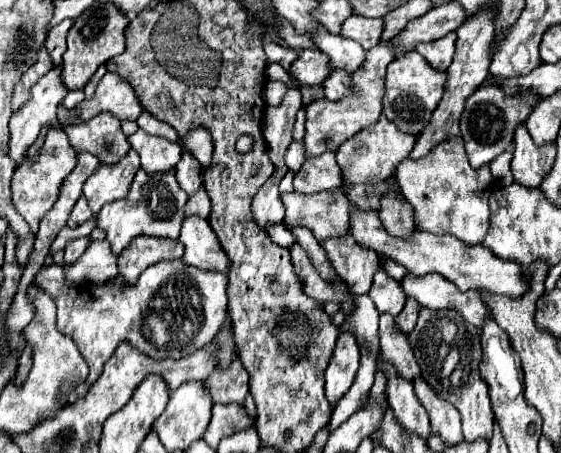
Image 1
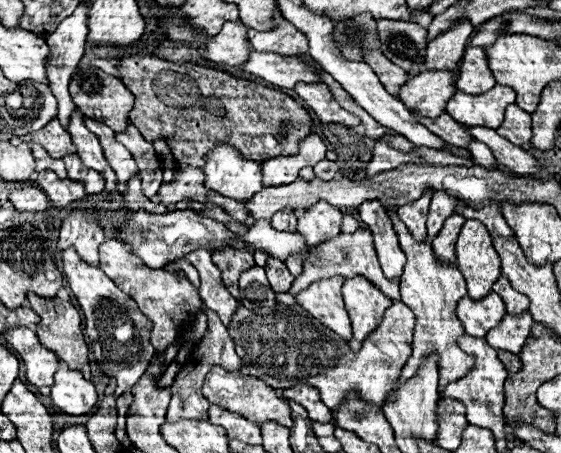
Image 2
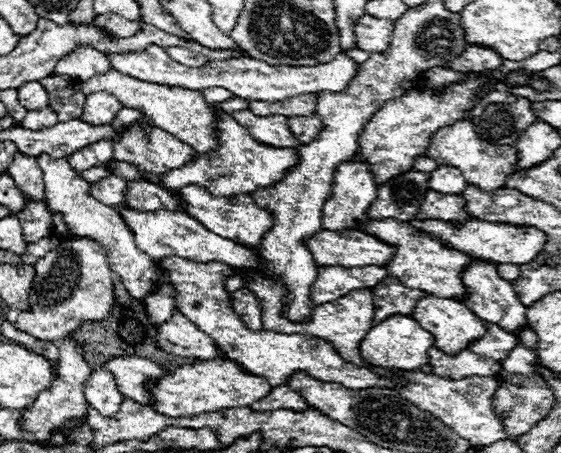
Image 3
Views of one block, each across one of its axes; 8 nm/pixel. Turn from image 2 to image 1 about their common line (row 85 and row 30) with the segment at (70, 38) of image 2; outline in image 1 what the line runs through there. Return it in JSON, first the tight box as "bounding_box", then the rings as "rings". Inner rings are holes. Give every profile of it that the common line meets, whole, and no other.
{"bounding_box":[44,20,74,66],"rings":[[[62,20],[58,26],[50,28],[50,32],[46,36],[44,46],[48,48],[54,66],[62,64],[62,54],[66,52],[66,36],[68,36],[68,30],[70,30],[72,24],[74,24],[72,20]]]}

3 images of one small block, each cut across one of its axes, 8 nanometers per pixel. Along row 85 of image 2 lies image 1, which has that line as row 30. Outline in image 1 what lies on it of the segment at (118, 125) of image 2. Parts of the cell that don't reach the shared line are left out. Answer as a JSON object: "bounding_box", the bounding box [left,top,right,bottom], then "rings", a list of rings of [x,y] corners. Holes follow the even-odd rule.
{"bounding_box":[62,6,128,92],"rings":[[[94,6],[92,10],[88,10],[88,14],[82,14],[82,18],[74,22],[68,34],[68,50],[64,52],[64,62],[62,62],[62,84],[70,92],[82,90],[100,64],[124,52],[126,26],[128,26],[128,18],[124,14],[118,14],[114,6]]]}

